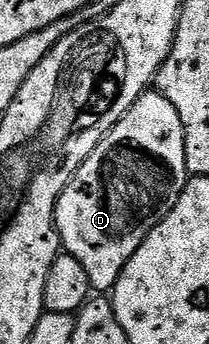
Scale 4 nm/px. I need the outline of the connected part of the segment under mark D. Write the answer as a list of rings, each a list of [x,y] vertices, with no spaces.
[[[157,91],[142,93],[140,99],[136,99],[136,103],[133,107],[114,124],[112,131],[107,133],[106,138],[98,144],[96,151],[92,151],[92,155],[88,155],[88,159],[78,168],[76,175],[68,183],[68,187],[64,187],[64,191],[56,203],[54,221],[58,225],[61,248],[65,250],[65,252],[72,254],[80,263],[80,267],[84,267],[84,271],[88,271],[91,290],[97,291],[102,295],[109,294],[111,290],[113,290],[115,283],[120,279],[120,275],[128,263],[128,259],[132,259],[132,255],[136,255],[140,243],[144,243],[146,236],[165,219],[168,215],[168,211],[172,211],[172,207],[176,207],[176,203],[184,191],[187,180],[186,136],[184,135],[184,123],[180,123],[180,115],[176,115],[176,107],[172,107],[172,103],[168,103],[168,99],[164,99],[162,93]]]

